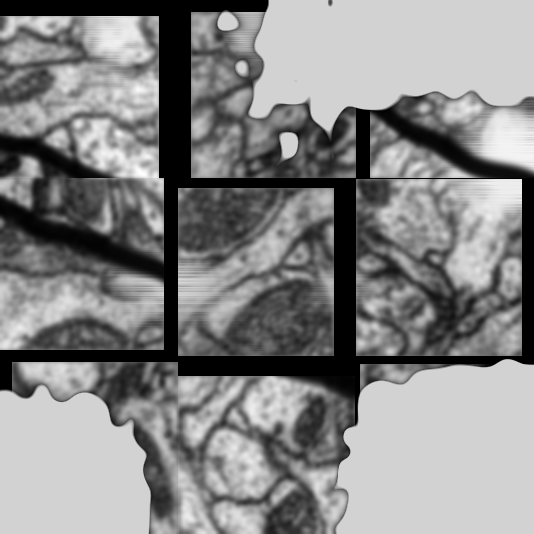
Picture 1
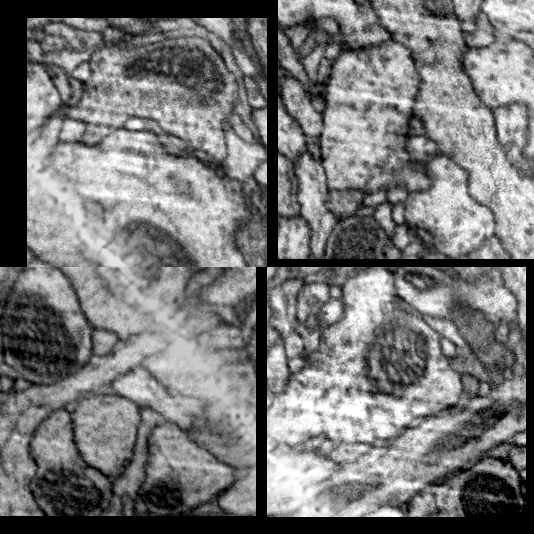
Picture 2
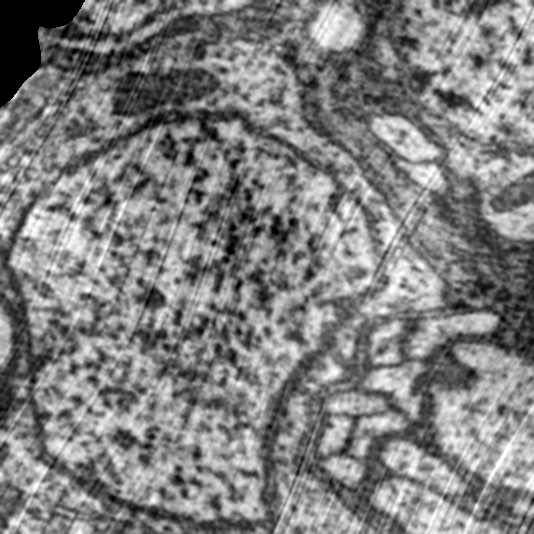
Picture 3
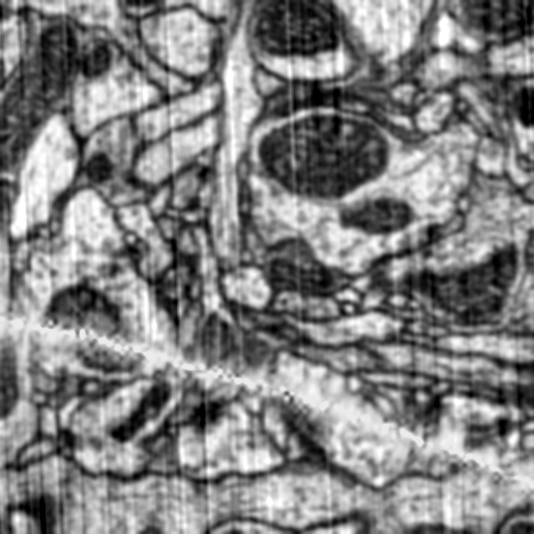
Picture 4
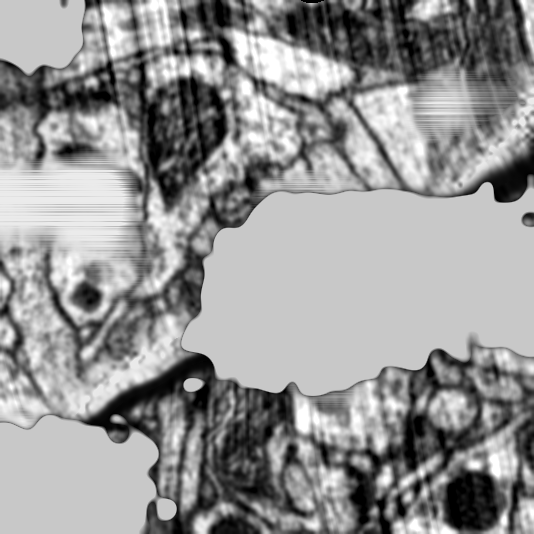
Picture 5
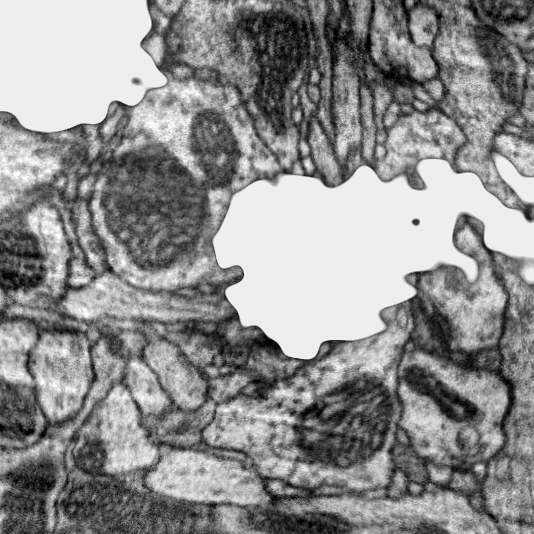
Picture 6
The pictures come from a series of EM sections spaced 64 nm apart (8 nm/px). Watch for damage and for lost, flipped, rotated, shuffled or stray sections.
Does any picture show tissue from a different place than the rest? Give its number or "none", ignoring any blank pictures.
3

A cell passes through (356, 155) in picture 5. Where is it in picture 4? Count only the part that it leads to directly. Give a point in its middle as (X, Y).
(150, 126)

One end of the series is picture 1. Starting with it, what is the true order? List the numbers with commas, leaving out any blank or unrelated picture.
1, 2, 4, 6, 5

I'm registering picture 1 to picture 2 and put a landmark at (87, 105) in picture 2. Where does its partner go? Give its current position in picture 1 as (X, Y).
(406, 239)

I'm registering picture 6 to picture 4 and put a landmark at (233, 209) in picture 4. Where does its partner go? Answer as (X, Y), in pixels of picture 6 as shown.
(217, 299)

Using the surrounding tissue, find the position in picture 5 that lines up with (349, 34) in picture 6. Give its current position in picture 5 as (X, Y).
(175, 458)

